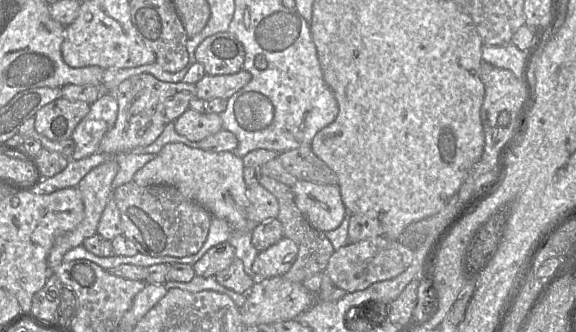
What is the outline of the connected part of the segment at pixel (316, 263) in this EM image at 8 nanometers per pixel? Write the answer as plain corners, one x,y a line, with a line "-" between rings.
262,175
259,184
269,191
278,201
278,216
277,219
283,226
284,237
287,237
295,242
298,247
298,255
291,269
283,275
283,277
292,282
303,283
306,279
320,273
324,273
329,259
335,249
325,234
316,230
307,222
300,210
294,203
294,194
292,188

